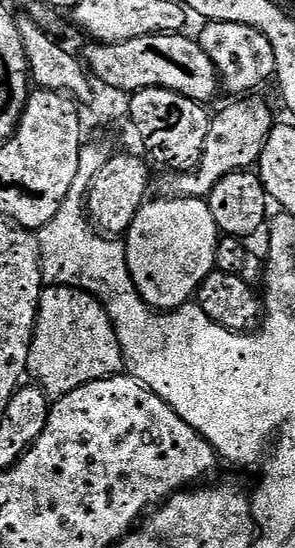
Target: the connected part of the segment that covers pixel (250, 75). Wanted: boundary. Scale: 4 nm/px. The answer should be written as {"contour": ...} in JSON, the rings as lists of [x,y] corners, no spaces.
{"contour":[[[211,21],[203,24],[204,32],[198,35],[200,48],[210,57],[210,61],[216,66],[216,72],[222,80],[222,87],[233,91],[233,96],[240,97],[245,93],[252,93],[255,87],[263,85],[267,79],[271,80],[276,74],[276,62],[274,61],[274,49],[270,41],[258,29],[241,23]]]}

